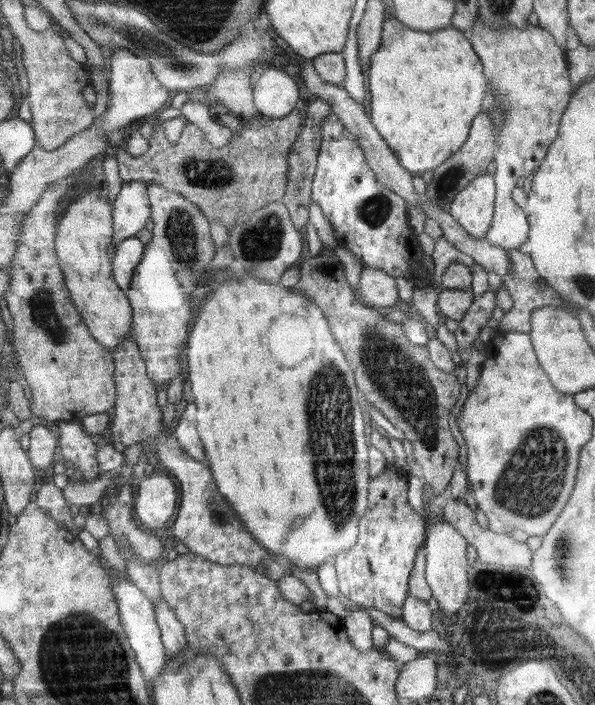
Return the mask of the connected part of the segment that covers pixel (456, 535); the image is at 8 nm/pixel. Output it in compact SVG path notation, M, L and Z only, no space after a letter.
M444 519L441 521L432 521L431 530L426 534L425 548L427 551L427 566L426 566L426 578L431 590L432 596L437 600L438 606L442 608L445 616L455 616L455 612L467 602L467 578L465 578L465 568L467 568L467 562L465 562L465 539L457 529L453 528Z

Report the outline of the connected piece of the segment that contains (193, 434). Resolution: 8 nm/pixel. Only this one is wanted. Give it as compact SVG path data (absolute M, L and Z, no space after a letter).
M188 403L176 427L175 436L189 455L205 464L205 460L208 460L208 458L205 454L204 442L201 442L199 432L197 432L197 424L195 424L197 413L198 406Z

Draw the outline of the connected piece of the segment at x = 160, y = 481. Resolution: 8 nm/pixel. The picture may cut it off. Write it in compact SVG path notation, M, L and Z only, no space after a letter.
M158 470L150 472L142 479L135 497L135 512L143 528L156 530L163 528L177 510L177 486L173 479Z

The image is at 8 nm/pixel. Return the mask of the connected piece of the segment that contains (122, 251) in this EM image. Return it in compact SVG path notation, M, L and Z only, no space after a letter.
M131 237L122 240L115 248L114 275L118 285L125 292L131 288L131 283L134 282L135 271L146 254L146 245L137 237Z

